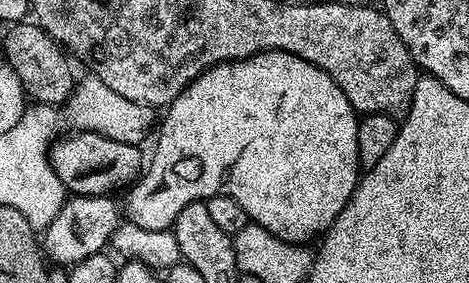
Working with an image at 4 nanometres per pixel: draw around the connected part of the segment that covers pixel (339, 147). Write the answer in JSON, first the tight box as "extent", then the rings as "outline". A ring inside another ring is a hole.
{"extent":[122,50,361,244],"outline":[[[266,50],[251,55],[248,59],[234,59],[231,63],[219,63],[207,71],[202,71],[172,103],[167,104],[162,112],[157,134],[154,136],[154,139],[156,138],[155,152],[149,155],[149,166],[142,172],[141,178],[130,184],[129,190],[126,192],[126,194],[128,193],[127,197],[122,199],[122,214],[125,216],[126,222],[141,225],[141,229],[167,233],[174,228],[177,213],[181,213],[181,209],[185,209],[185,205],[205,201],[217,194],[228,195],[233,197],[233,201],[237,201],[237,205],[241,205],[241,209],[245,209],[250,222],[260,223],[266,231],[273,233],[273,237],[286,243],[310,244],[312,242],[310,239],[318,240],[333,225],[333,221],[337,221],[341,209],[345,209],[349,197],[355,192],[355,187],[359,183],[361,174],[357,157],[357,125],[359,121],[360,116],[349,105],[345,93],[341,93],[337,81],[333,81],[333,77],[329,77],[327,71],[315,70],[314,65],[293,53]]]}

